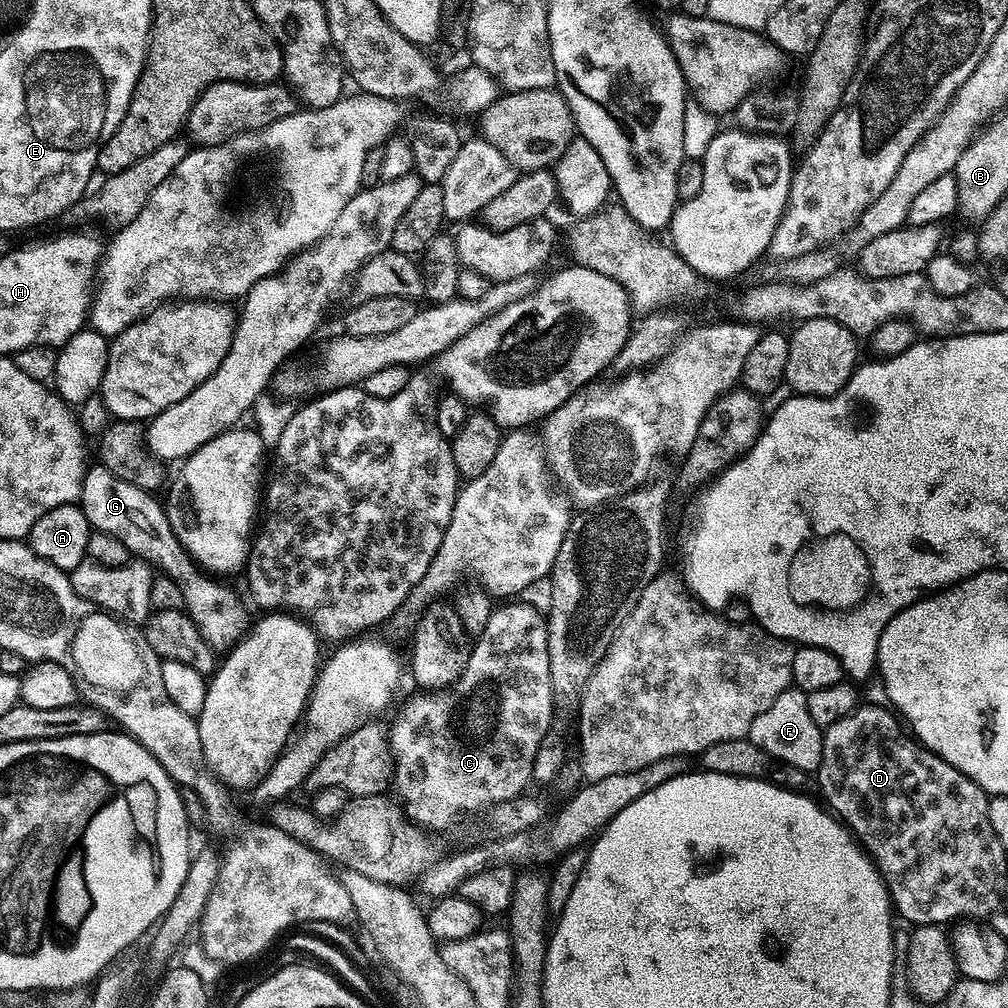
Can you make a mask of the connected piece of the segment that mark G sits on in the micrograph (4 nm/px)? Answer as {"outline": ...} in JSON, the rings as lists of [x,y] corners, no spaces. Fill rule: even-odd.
{"outline":[[[96,464],[89,467],[87,474],[84,476],[83,488],[80,491],[78,502],[83,513],[86,514],[88,524],[95,531],[113,535],[114,538],[117,538],[118,541],[126,546],[129,555],[143,563],[149,564],[163,575],[171,578],[172,582],[177,583],[182,593],[184,610],[194,624],[198,626],[203,640],[210,645],[214,652],[218,654],[227,653],[240,642],[245,632],[249,629],[250,619],[248,620],[248,612],[232,589],[217,584],[214,581],[217,579],[206,575],[189,555],[188,551],[181,546],[173,532],[173,527],[170,526],[167,509],[156,498],[153,493],[145,491],[144,488],[136,487],[133,483],[128,483],[124,479],[118,479],[104,465]]]}

